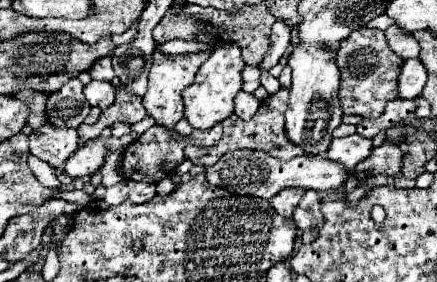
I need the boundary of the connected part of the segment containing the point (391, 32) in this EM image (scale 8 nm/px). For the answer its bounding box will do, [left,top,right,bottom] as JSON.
[387,25,419,59]

